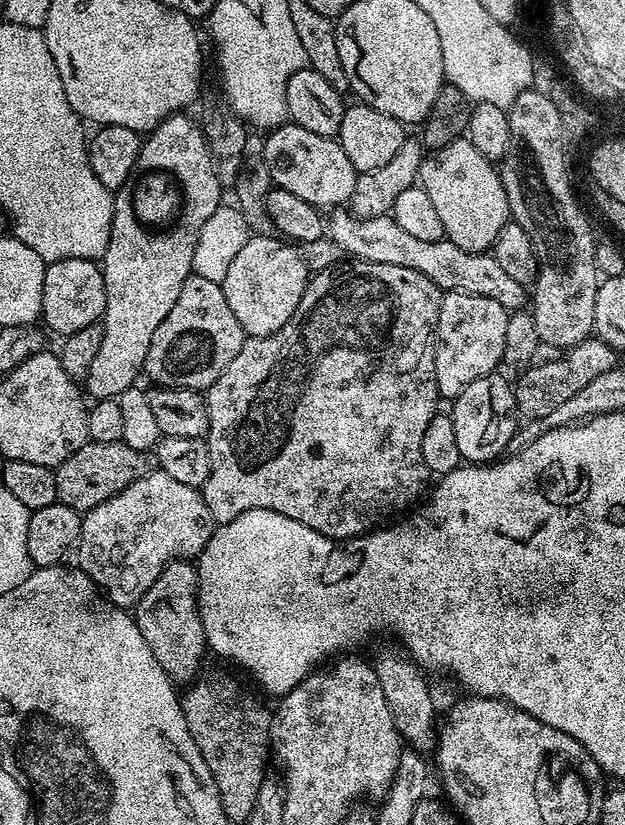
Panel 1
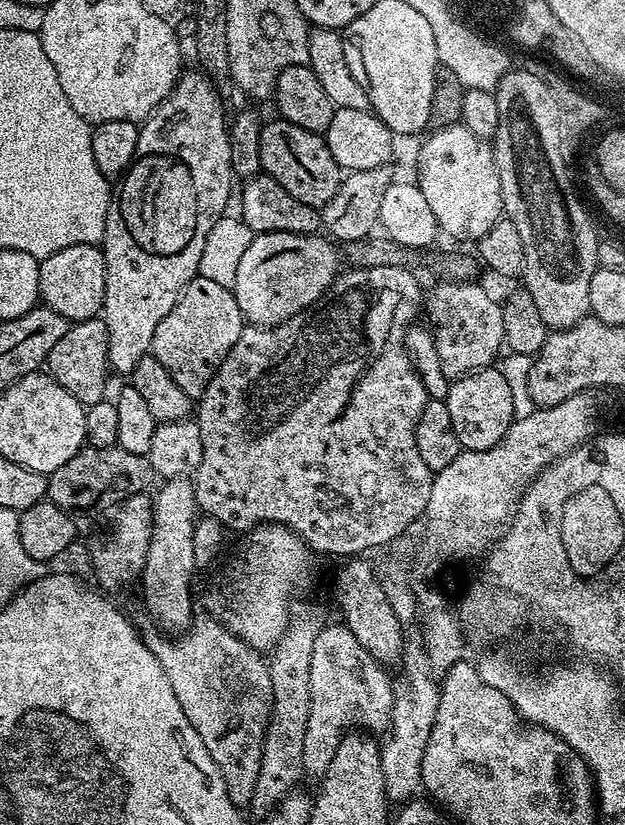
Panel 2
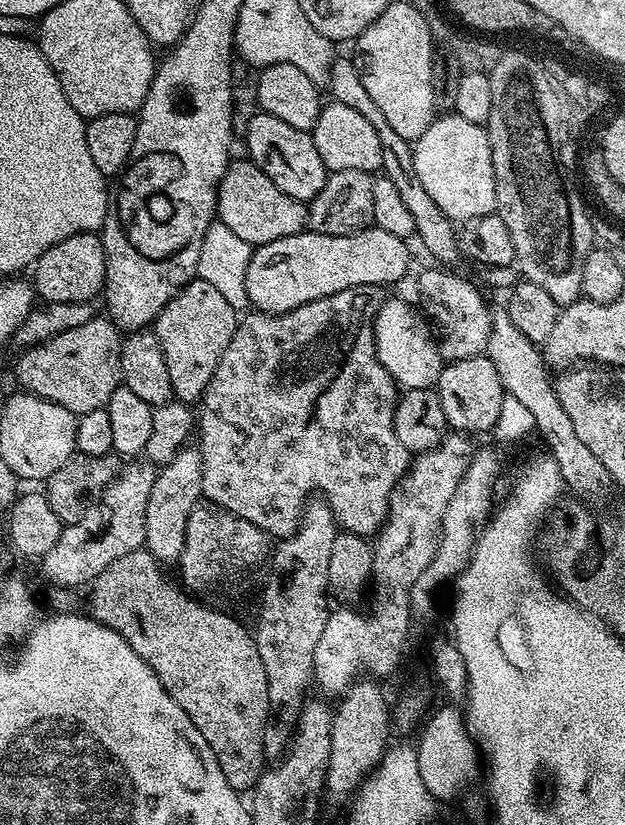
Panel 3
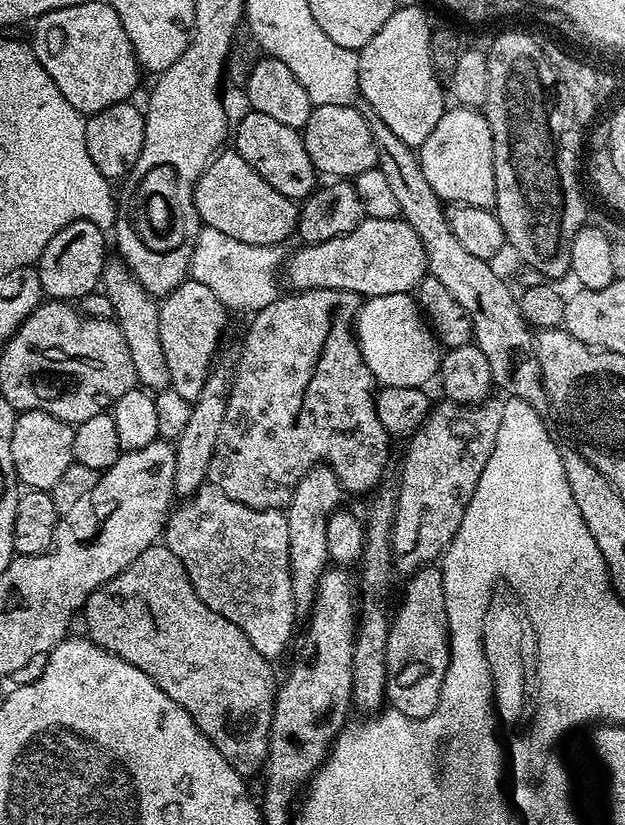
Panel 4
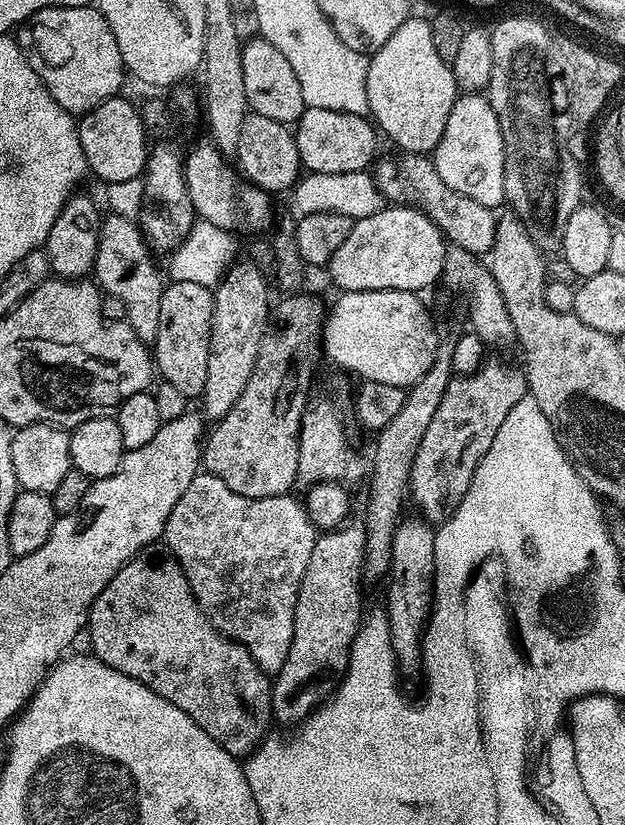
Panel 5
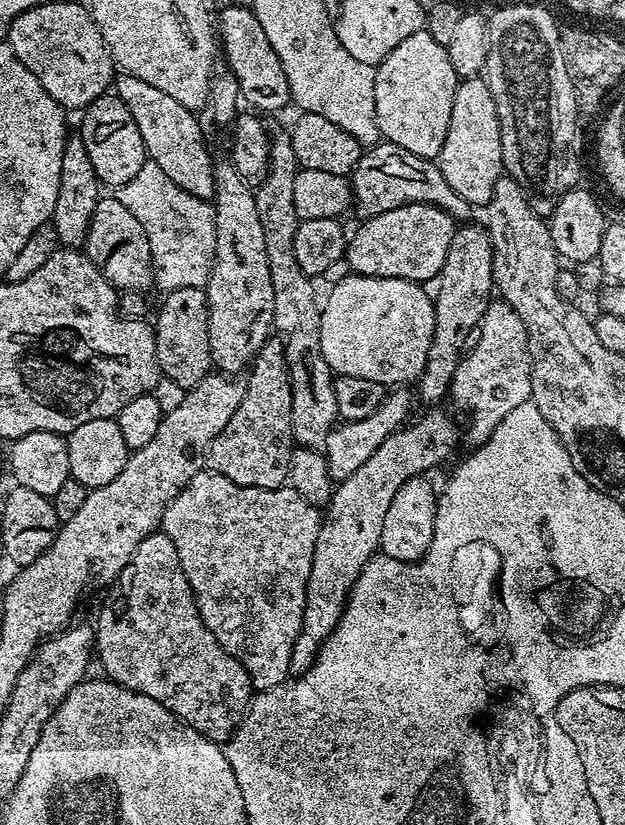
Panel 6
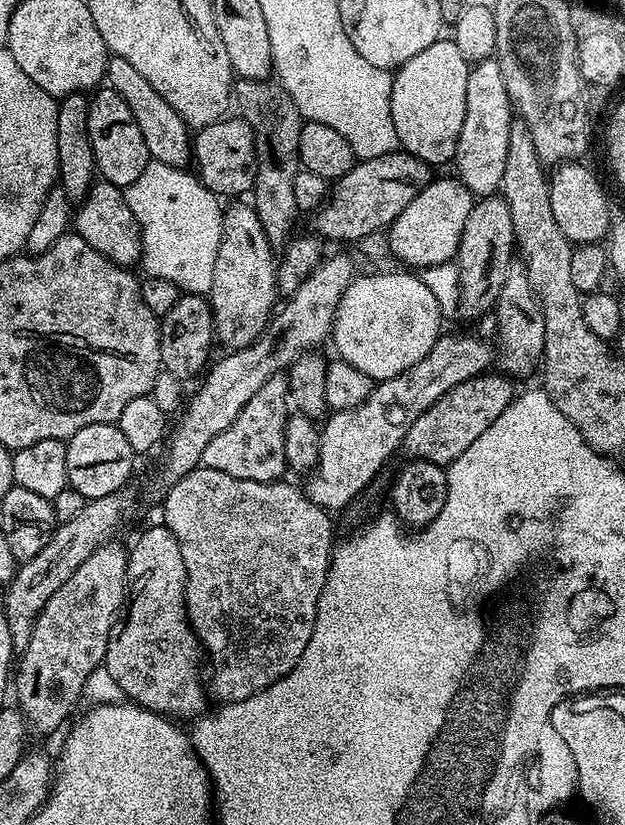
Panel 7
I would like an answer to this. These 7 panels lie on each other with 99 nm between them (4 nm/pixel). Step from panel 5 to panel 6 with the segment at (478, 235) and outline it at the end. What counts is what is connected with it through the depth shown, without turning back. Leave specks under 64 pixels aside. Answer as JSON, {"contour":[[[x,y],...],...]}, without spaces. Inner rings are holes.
{"contour":[[[381,142],[369,147],[352,172],[350,183],[355,211],[360,211],[364,218],[377,216],[386,210],[398,210],[407,204],[433,204],[450,213],[457,222],[467,221],[471,217],[468,215],[474,212],[473,205],[468,204],[462,194],[455,192],[446,178],[442,178],[442,170],[436,160],[410,154],[410,150],[402,150],[402,146],[397,144]]]}

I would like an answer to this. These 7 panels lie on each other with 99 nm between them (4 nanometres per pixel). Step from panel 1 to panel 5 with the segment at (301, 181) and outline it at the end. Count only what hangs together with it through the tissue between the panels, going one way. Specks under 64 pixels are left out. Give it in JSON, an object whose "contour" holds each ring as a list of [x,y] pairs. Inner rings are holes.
{"contour":[[[249,111],[248,117],[242,122],[242,135],[238,137],[238,150],[234,160],[247,183],[254,184],[269,194],[287,193],[296,187],[296,182],[302,175],[293,129],[287,124],[274,122],[274,118],[262,118],[262,114],[253,111]]]}

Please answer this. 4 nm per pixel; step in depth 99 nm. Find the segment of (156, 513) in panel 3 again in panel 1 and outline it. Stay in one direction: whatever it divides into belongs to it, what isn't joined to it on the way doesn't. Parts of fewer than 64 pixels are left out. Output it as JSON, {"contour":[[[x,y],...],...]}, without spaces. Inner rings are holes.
{"contour":[[[174,560],[158,574],[154,586],[146,590],[134,609],[136,625],[142,630],[142,638],[146,638],[146,646],[154,650],[154,658],[158,658],[162,670],[176,682],[197,679],[206,653],[204,623],[200,617],[200,603],[196,601],[197,583],[195,563]]]}

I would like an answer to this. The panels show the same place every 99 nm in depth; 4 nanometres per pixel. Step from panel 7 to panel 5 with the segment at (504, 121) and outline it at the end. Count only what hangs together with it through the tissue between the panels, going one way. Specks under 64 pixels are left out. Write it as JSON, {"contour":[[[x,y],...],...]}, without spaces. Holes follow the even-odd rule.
{"contour":[[[457,95],[446,118],[446,130],[442,130],[442,138],[430,159],[438,170],[438,178],[442,178],[450,190],[458,190],[458,194],[466,194],[466,198],[474,198],[474,202],[482,202],[482,206],[493,210],[505,203],[504,139],[498,114],[494,114],[487,95]]]}

